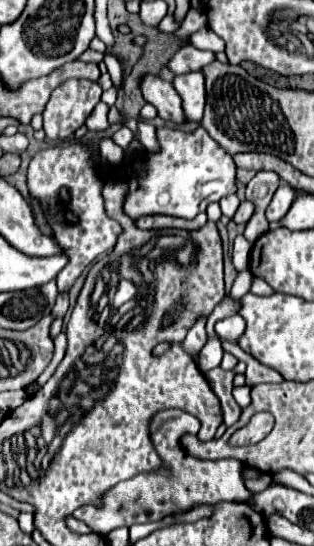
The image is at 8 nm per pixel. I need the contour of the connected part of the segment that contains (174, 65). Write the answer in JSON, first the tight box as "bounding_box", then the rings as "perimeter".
{"bounding_box":[167,44,215,76],"perimeter":[[[187,44],[183,48],[179,48],[173,58],[167,62],[167,68],[177,76],[177,74],[187,74],[187,72],[195,72],[201,70],[203,66],[211,64],[215,60],[213,52],[205,52],[205,50],[197,50],[195,46]]]}

